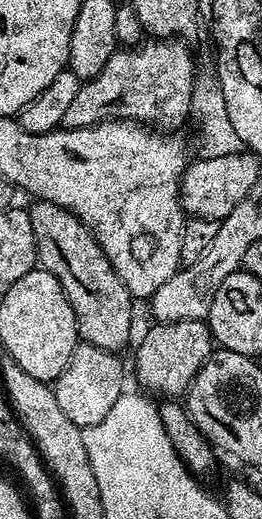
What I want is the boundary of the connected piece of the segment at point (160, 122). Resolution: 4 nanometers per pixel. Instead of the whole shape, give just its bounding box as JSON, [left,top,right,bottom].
[61,39,196,131]

